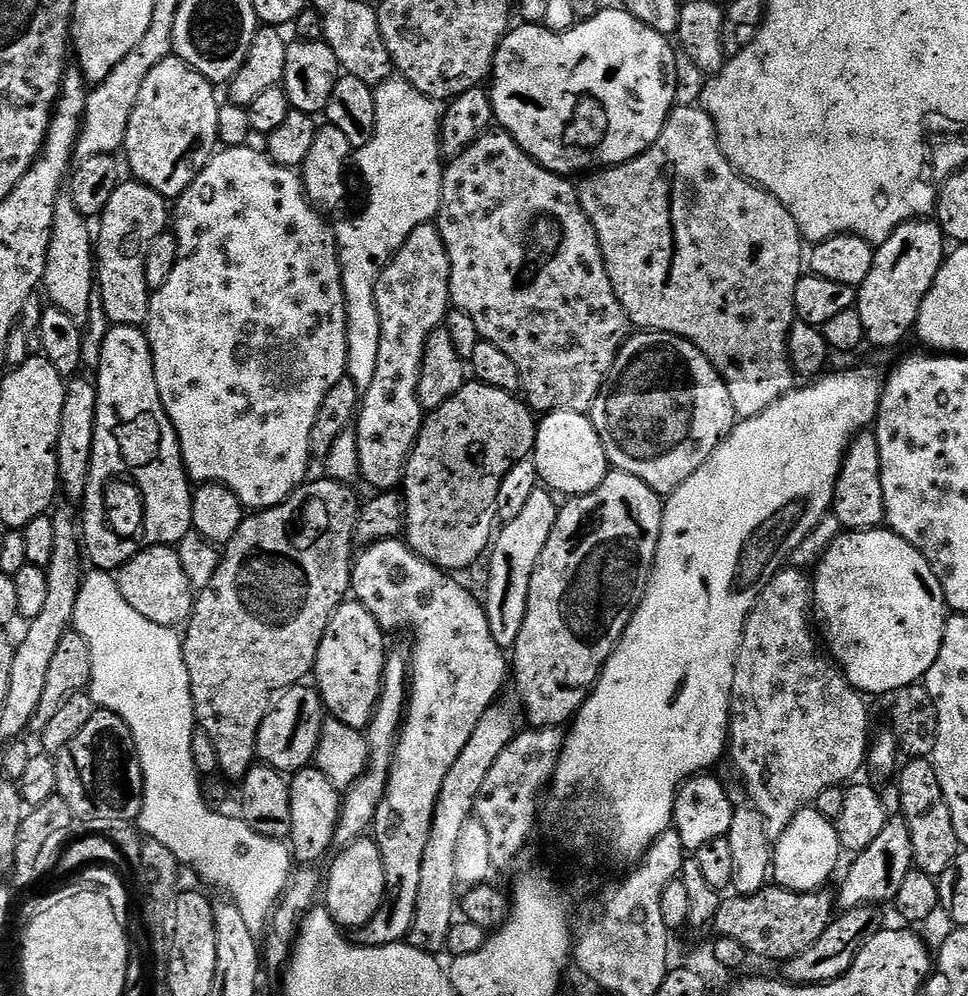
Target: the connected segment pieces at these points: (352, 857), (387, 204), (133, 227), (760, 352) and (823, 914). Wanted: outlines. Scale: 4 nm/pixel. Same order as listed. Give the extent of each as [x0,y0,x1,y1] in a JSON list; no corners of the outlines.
[[322,838,386,930],[334,74,444,390],[94,182,170,326],[579,107,806,418],[714,886,834,962]]

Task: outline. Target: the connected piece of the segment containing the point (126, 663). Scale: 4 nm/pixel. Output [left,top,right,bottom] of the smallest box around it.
[71,570,256,890]

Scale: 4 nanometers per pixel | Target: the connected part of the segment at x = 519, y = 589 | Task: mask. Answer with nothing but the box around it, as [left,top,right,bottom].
[482,486,557,649]

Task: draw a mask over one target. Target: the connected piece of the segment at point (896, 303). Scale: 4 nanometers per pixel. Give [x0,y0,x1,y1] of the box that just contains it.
[856,218,946,348]

